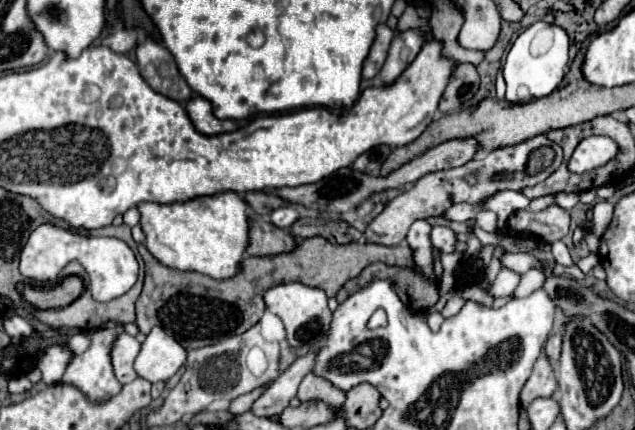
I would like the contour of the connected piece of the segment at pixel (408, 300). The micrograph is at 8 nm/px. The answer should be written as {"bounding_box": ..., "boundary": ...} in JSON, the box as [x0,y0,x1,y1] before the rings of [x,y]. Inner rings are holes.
{"bounding_box":[336,263,438,311],"boundary":[[[372,263],[368,265],[358,277],[350,279],[336,295],[338,303],[344,303],[352,293],[356,293],[358,289],[362,289],[368,279],[390,279],[390,283],[394,285],[398,297],[402,299],[402,303],[412,311],[428,311],[436,301],[438,301],[438,287],[430,285],[426,281],[422,281],[422,277],[418,277],[412,269],[404,269],[404,267],[388,267],[384,263]]]}

